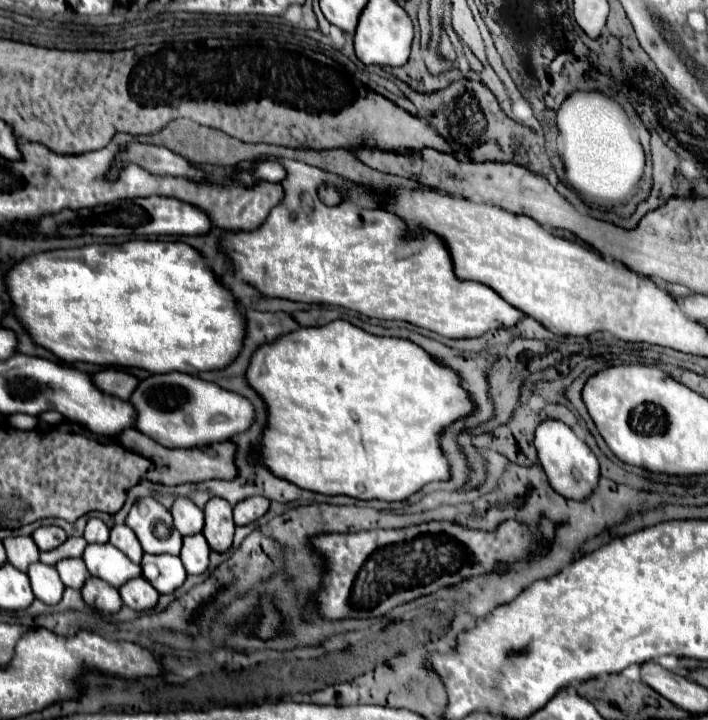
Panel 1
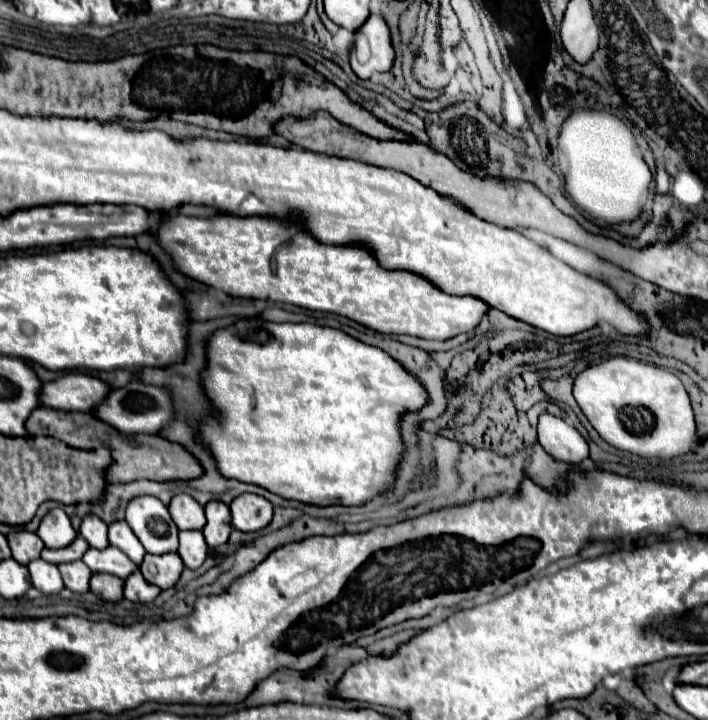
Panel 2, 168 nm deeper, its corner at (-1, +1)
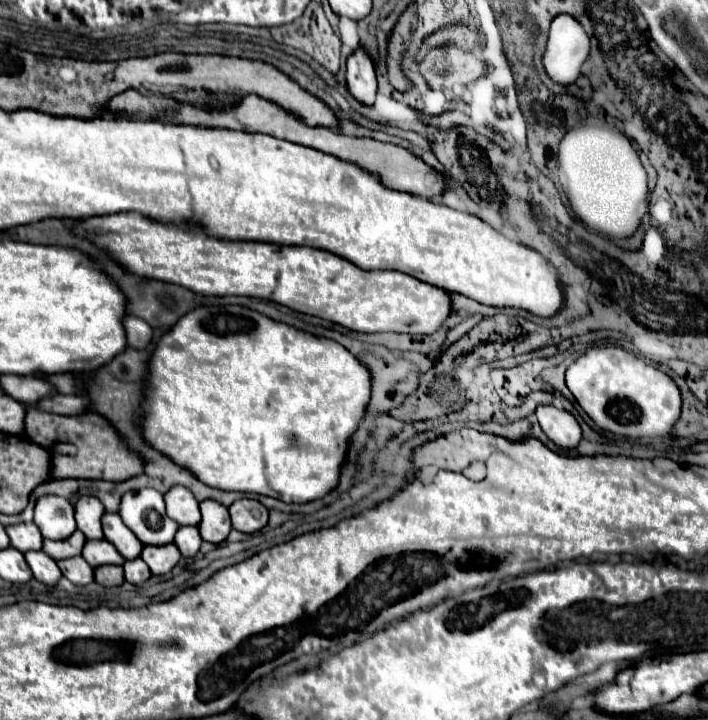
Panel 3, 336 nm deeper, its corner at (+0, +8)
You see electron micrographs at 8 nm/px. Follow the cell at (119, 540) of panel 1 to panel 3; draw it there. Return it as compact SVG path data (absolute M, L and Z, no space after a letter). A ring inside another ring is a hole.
M106 513L102 517L102 529L104 529L104 539L108 539L124 555L124 559L140 557L140 551L142 551L144 545L124 525L124 521L118 513Z

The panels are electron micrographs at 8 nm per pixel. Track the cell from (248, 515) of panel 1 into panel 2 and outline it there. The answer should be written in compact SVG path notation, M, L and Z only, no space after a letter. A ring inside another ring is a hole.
M253 494L237 496L229 504L229 510L231 510L233 526L241 532L261 530L271 522L271 516L273 516L271 502L267 502L261 496L253 496Z

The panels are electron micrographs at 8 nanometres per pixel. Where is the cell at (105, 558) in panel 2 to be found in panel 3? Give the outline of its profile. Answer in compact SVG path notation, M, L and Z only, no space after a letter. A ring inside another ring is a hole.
M86 541L82 549L82 557L90 563L90 567L100 567L100 565L124 565L124 557L116 551L116 547L106 541Z

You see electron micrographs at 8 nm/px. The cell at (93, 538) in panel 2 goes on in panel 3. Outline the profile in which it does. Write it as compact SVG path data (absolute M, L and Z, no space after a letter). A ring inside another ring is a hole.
M86 495L86 497L80 497L78 503L74 505L74 511L76 511L76 523L78 523L78 529L86 535L86 539L102 539L104 533L102 533L102 515L104 515L104 505L92 497L92 495Z

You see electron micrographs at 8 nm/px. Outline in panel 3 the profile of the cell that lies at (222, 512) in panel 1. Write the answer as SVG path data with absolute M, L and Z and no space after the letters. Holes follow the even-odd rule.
M208 499L200 503L200 511L202 511L202 521L198 529L200 529L202 539L208 543L222 543L232 529L228 509L220 505L218 501Z

